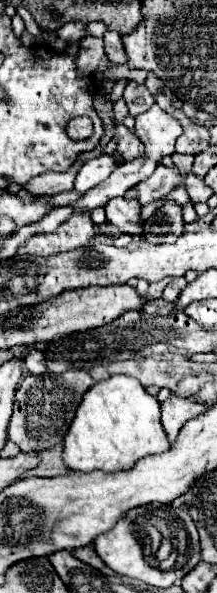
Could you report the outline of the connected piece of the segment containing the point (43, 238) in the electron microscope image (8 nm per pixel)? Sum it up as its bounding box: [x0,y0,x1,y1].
[18,211,97,255]

